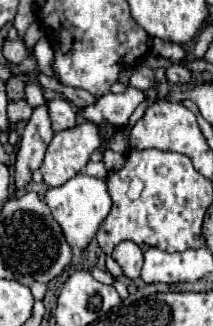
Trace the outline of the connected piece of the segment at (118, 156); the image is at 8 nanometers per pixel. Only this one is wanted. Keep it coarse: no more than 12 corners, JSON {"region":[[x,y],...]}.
{"region":[[104,150],[102,162],[108,171],[127,162],[125,154]]}

